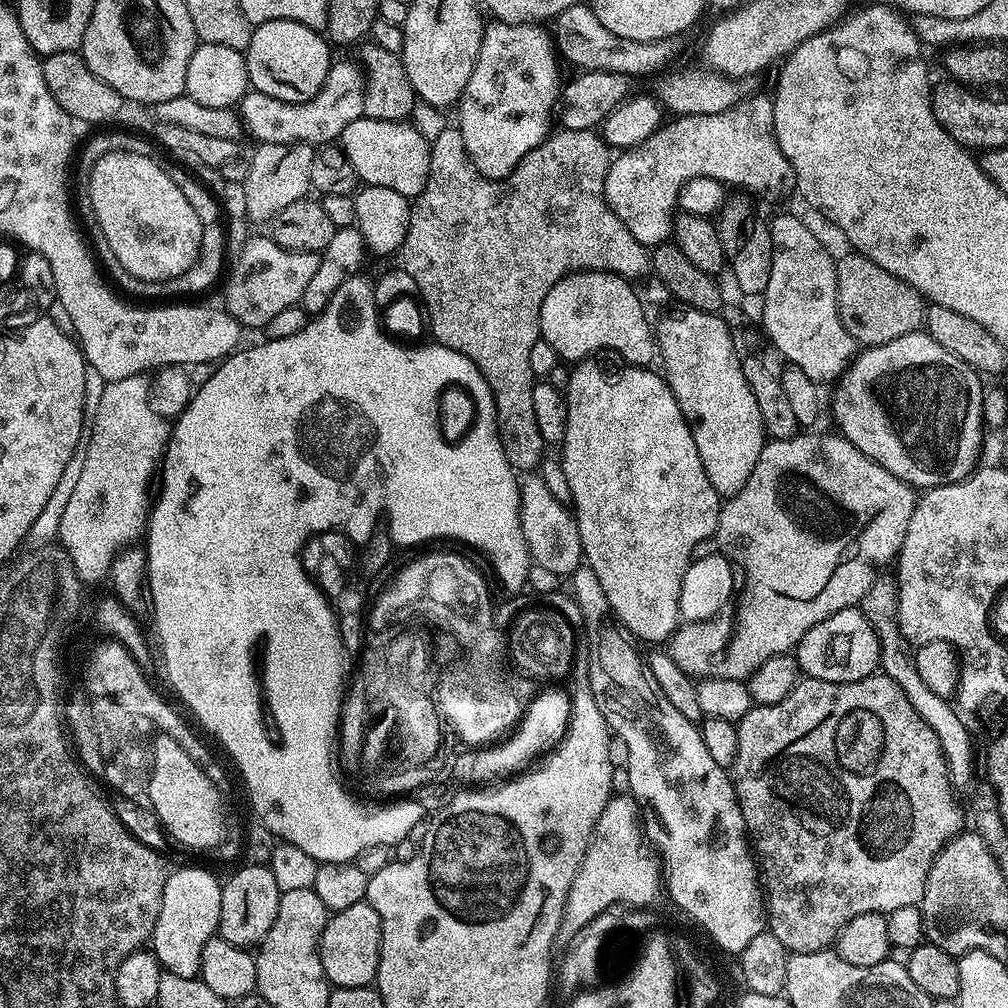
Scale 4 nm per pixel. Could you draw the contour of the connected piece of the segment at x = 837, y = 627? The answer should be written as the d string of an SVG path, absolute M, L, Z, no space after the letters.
M859 607L838 610L838 614L818 622L818 626L811 628L796 645L794 655L805 677L826 682L858 682L862 678L873 675L880 668L880 643L875 630Z

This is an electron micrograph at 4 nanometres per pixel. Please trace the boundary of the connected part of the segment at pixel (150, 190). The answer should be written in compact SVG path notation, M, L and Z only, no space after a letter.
M116 152L98 158L89 175L88 190L106 239L115 257L136 278L178 278L200 253L202 230L194 206L174 186L167 167L152 156Z

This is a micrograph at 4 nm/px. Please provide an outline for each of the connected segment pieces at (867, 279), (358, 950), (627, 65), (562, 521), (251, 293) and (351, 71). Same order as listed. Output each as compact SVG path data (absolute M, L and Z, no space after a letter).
M855 250L849 253L836 260L836 313L857 345L885 344L902 338L902 334L921 331L926 307L924 297L902 282L902 278L894 278L890 270L882 270L878 262L870 262L870 258Z
M367 902L355 904L341 912L329 915L328 925L320 935L320 957L322 970L329 985L338 988L366 988L375 981L380 961L382 926L378 910Z
M577 2L574 6L562 10L562 14L555 17L555 24L554 40L559 53L565 61L568 59L576 70L585 72L610 71L629 78L652 75L655 77L671 65L668 63L675 58L676 51L680 48L681 41L676 38L650 42L634 42L634 38L618 38L618 34L606 30L606 26L598 22L594 10L584 2Z
M527 477L520 489L520 525L527 540L528 550L535 565L546 568L561 578L571 576L583 563L584 547L581 532L571 509L556 498L549 486L540 478Z
M271 235L252 236L244 244L236 265L227 273L228 285L224 288L223 307L245 329L263 329L270 318L287 308L300 304L310 278L318 271L321 253L286 250L274 242Z
M337 59L326 74L326 82L314 98L301 104L282 102L255 90L244 93L238 105L243 125L257 136L260 144L327 145L335 141L350 126L350 122L364 116L364 74L355 63Z

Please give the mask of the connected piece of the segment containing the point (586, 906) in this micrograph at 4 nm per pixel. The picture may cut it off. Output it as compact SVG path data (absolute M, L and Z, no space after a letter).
M613 795L606 802L592 831L586 854L578 866L578 874L574 874L574 882L564 907L562 932L565 937L575 937L581 930L587 929L596 916L618 906L614 904L652 906L660 892L662 896L662 864L656 861L655 854L644 845L639 824L641 809L631 795L623 795Z

